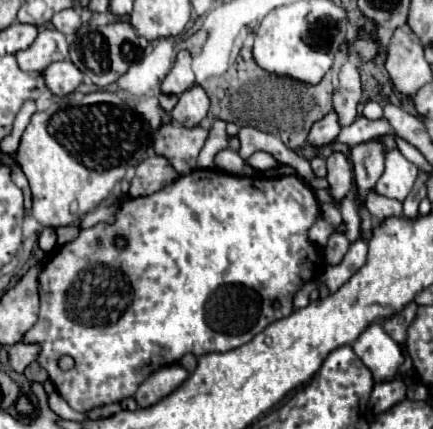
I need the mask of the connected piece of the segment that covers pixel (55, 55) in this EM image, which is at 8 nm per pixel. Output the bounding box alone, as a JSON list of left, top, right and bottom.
[17,28,69,72]

